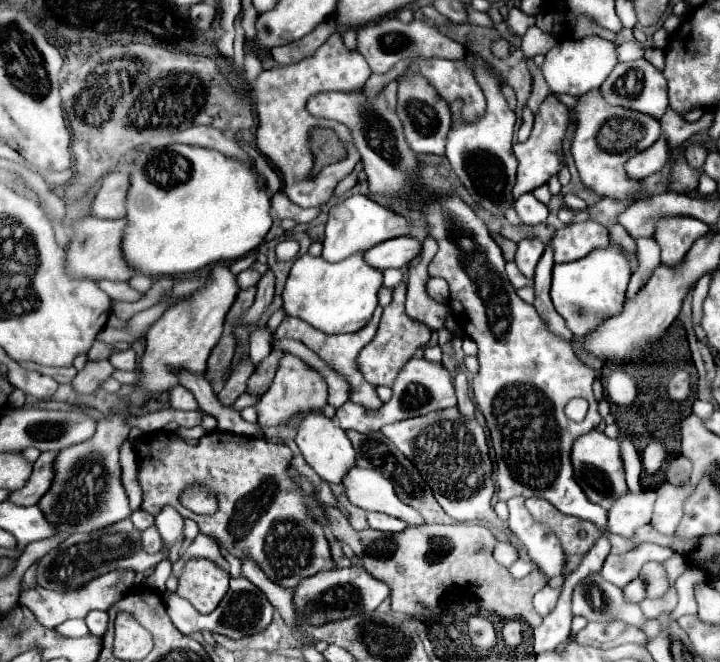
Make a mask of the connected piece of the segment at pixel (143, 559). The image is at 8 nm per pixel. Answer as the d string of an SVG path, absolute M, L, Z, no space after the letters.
M126 518L122 522L116 522L108 528L90 532L90 534L72 534L72 538L66 538L60 542L54 550L50 550L46 556L36 560L36 584L50 588L50 590L74 590L86 584L88 580L106 574L114 568L130 568L136 572L146 572L148 568L154 568L160 560L164 560L166 554L148 554L142 548L142 532L134 528L134 524Z

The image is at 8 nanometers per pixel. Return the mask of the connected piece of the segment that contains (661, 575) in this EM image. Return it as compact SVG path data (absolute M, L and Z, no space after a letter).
M660 562L644 564L638 578L644 580L644 584L646 584L646 598L662 598L670 586L668 578L666 578L666 570Z

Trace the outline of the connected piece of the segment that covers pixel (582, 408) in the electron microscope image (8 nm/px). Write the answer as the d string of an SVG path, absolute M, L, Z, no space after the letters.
M576 398L576 400L570 400L568 406L566 406L566 414L570 420L582 420L588 412L588 402L582 400L582 398Z

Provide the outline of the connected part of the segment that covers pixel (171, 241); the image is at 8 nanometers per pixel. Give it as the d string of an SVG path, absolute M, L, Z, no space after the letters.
M170 144L164 148L140 148L134 152L134 166L130 172L130 188L128 188L128 196L126 196L126 228L122 232L122 256L126 260L126 264L130 268L134 268L140 274L146 276L170 276L170 274L186 274L186 272L196 272L204 266L216 264L216 262L230 262L230 260L238 260L242 256L246 256L248 252L252 252L254 248L260 246L260 242L264 240L268 228L272 226L270 220L270 198L266 192L262 192L258 188L256 176L252 174L252 170L232 158L224 158L220 152L216 150L208 150L208 148L198 148L198 146L188 146L188 144Z

